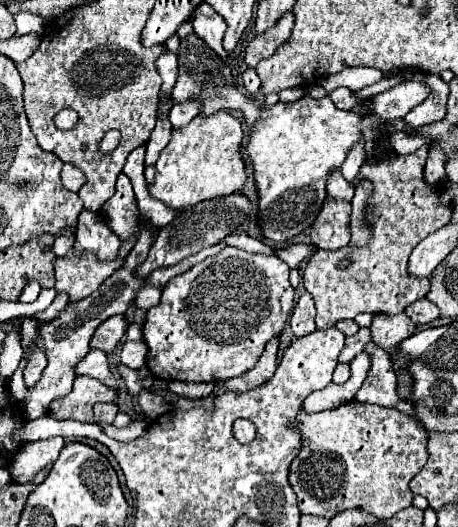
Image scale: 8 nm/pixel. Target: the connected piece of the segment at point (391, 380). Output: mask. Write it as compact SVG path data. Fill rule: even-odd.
M369 343L365 347L365 351L371 355L371 371L369 371L363 387L355 395L355 399L385 405L385 407L395 407L397 411L403 411L405 415L413 415L413 419L417 419L418 425L424 428L419 417L415 415L413 405L397 397L397 375L391 367L389 355L373 343Z

